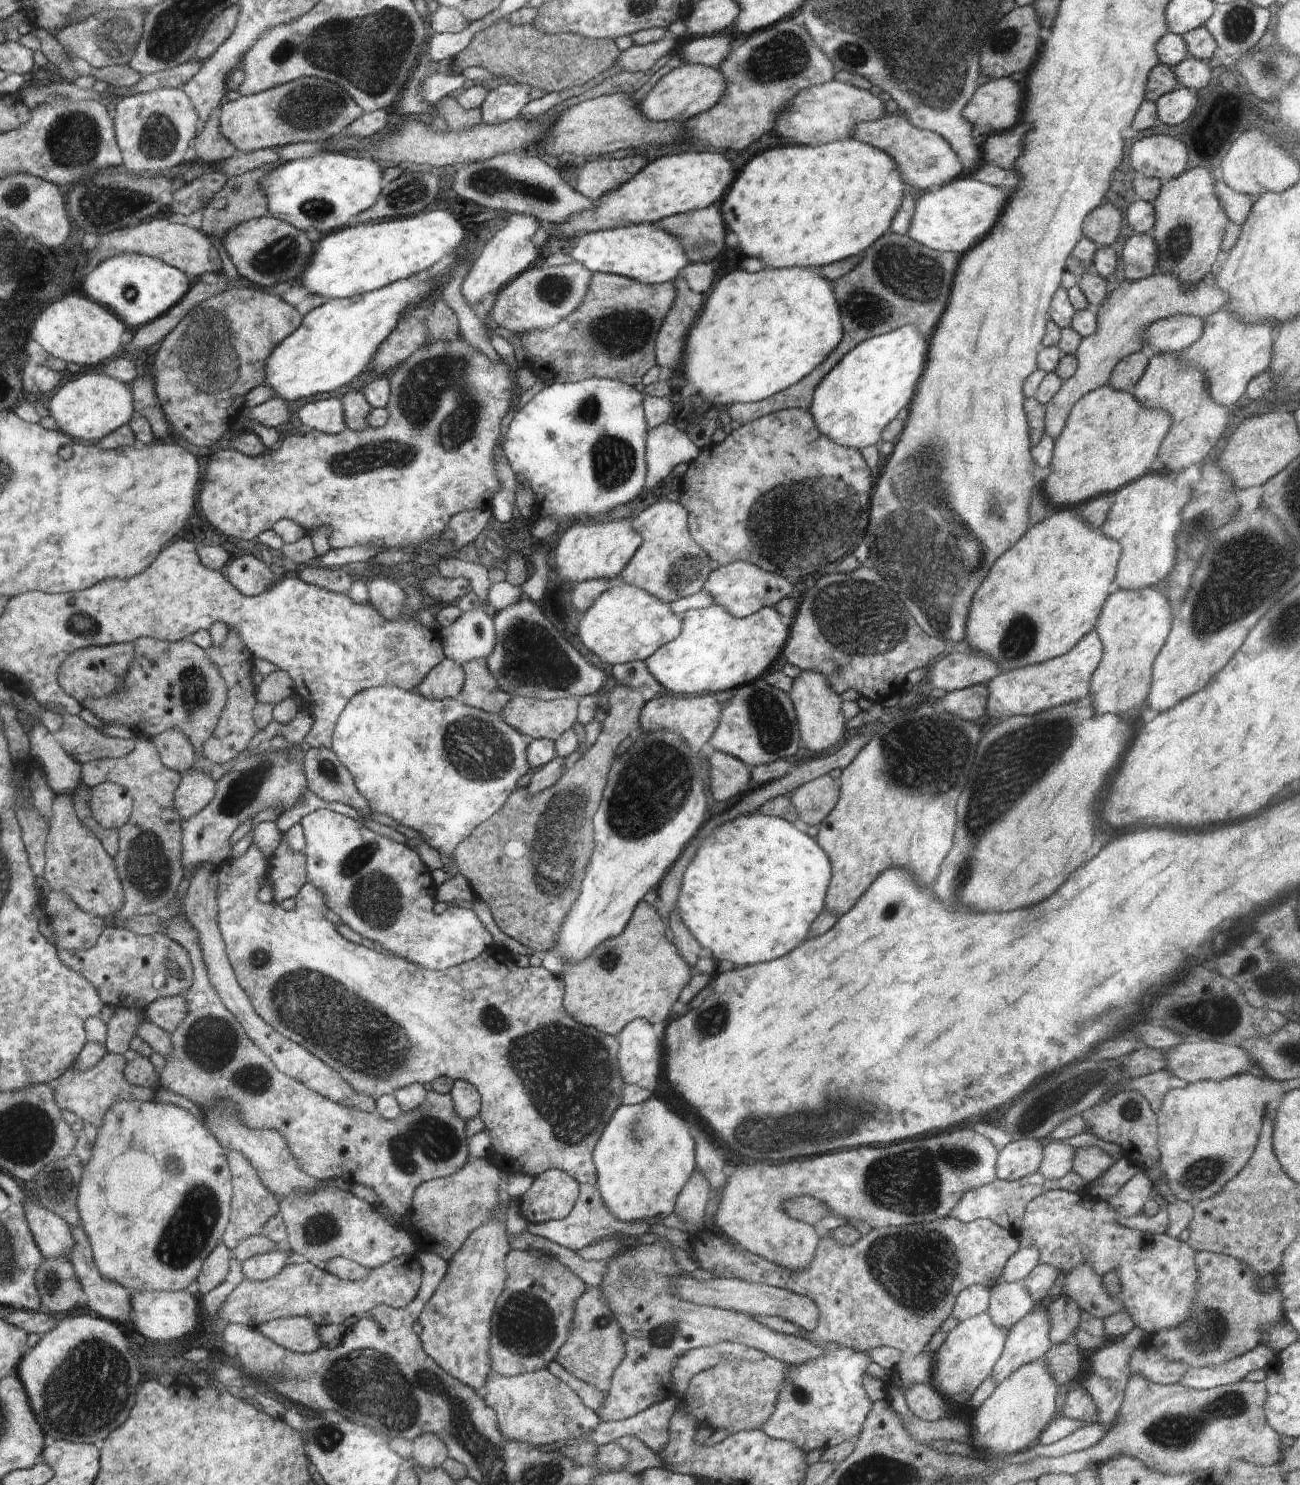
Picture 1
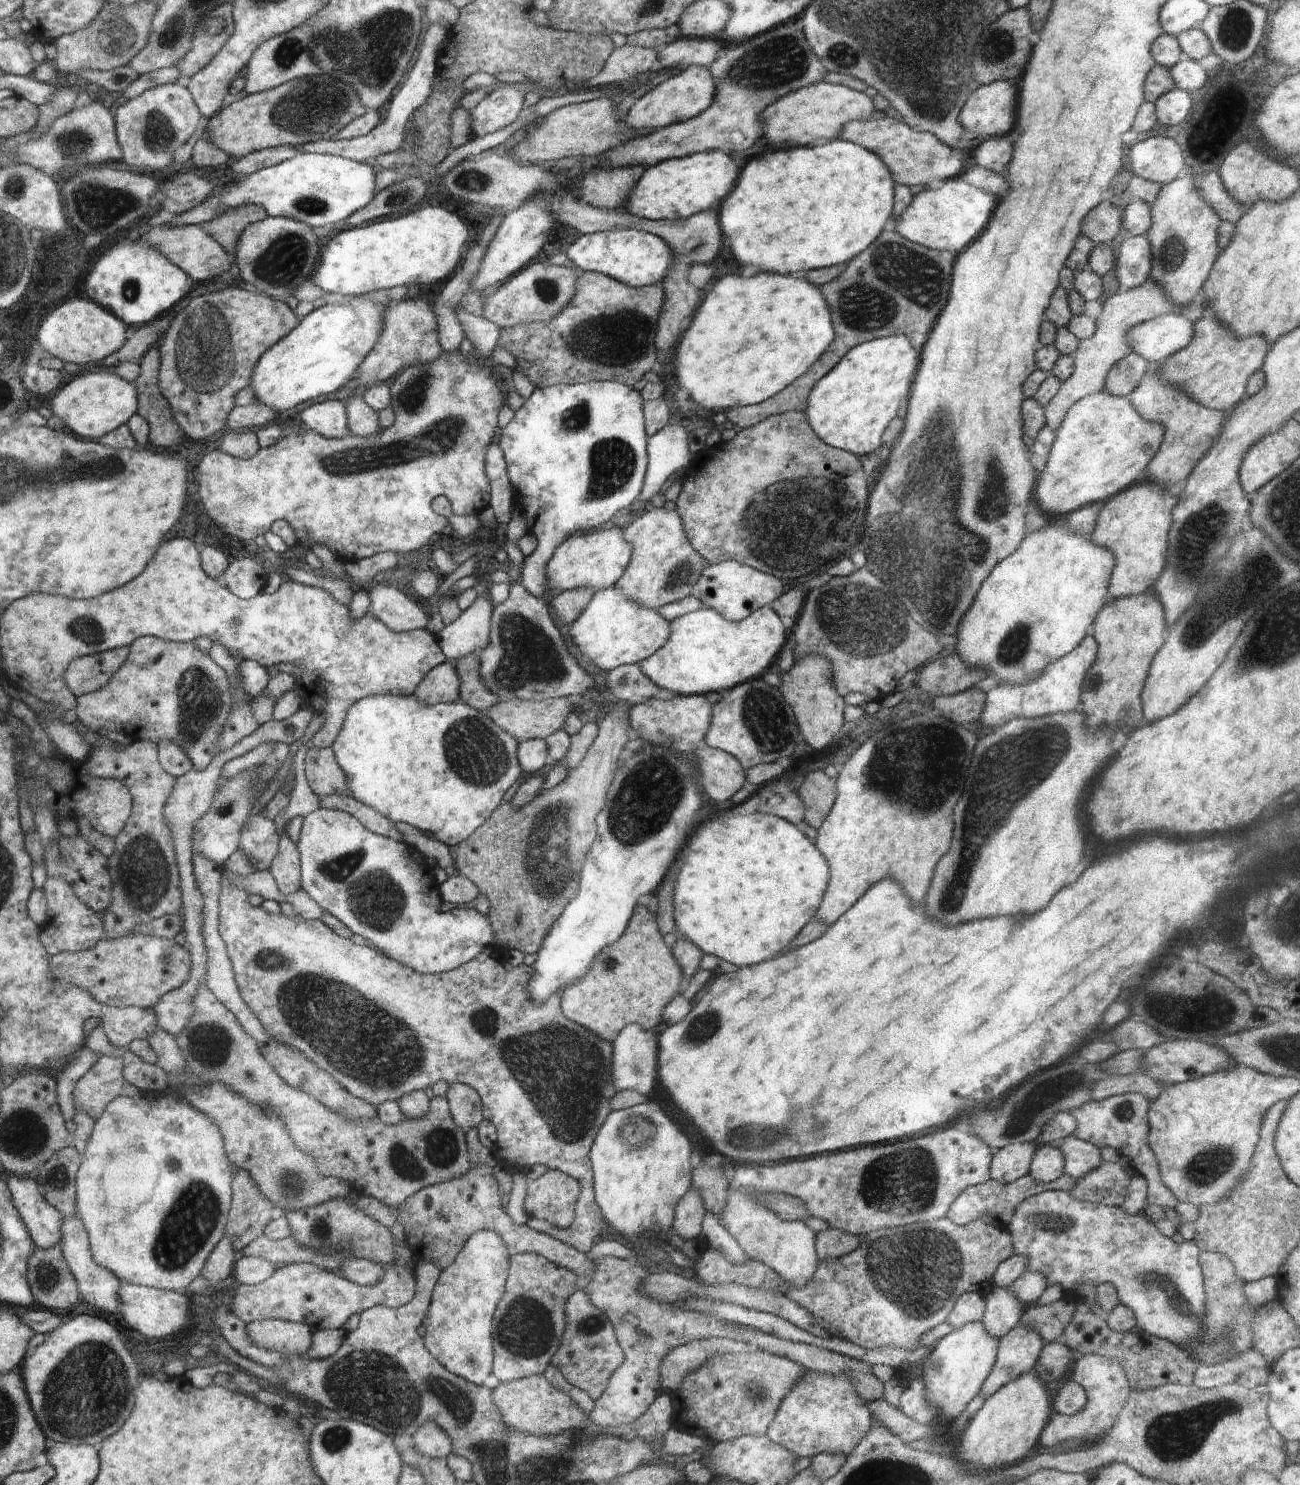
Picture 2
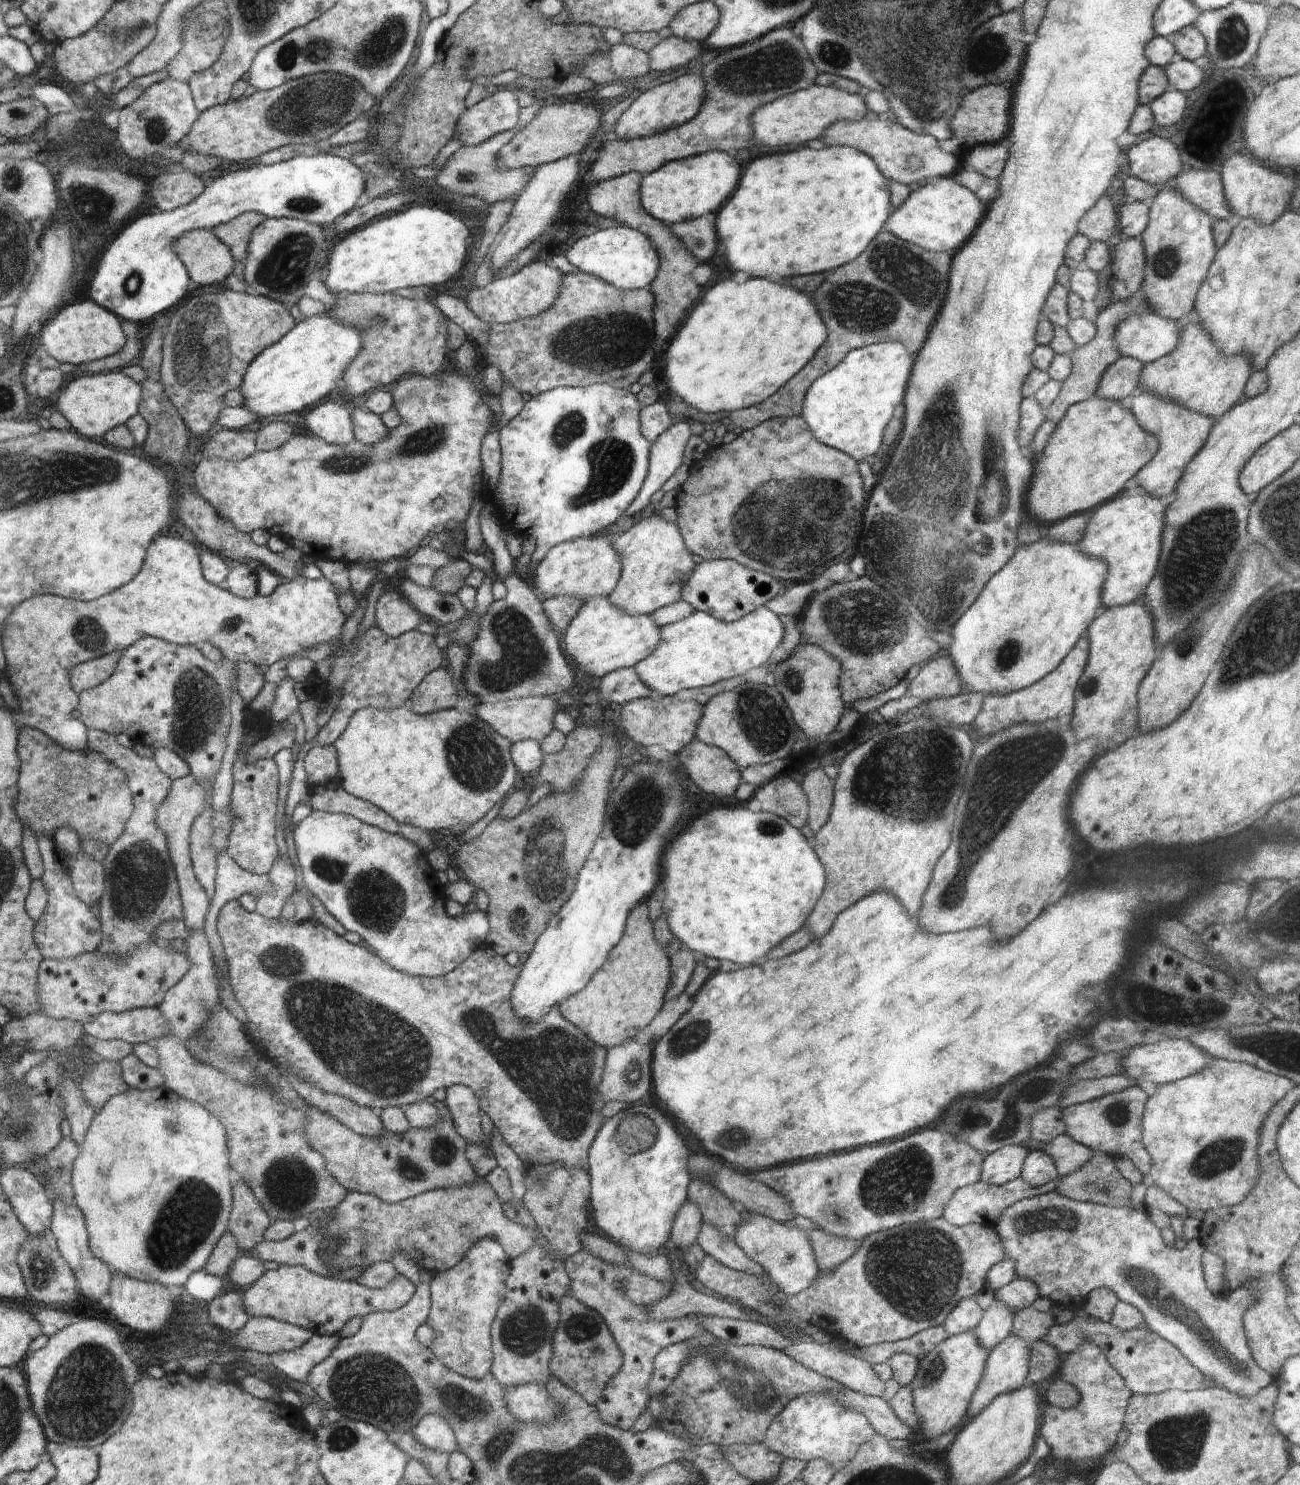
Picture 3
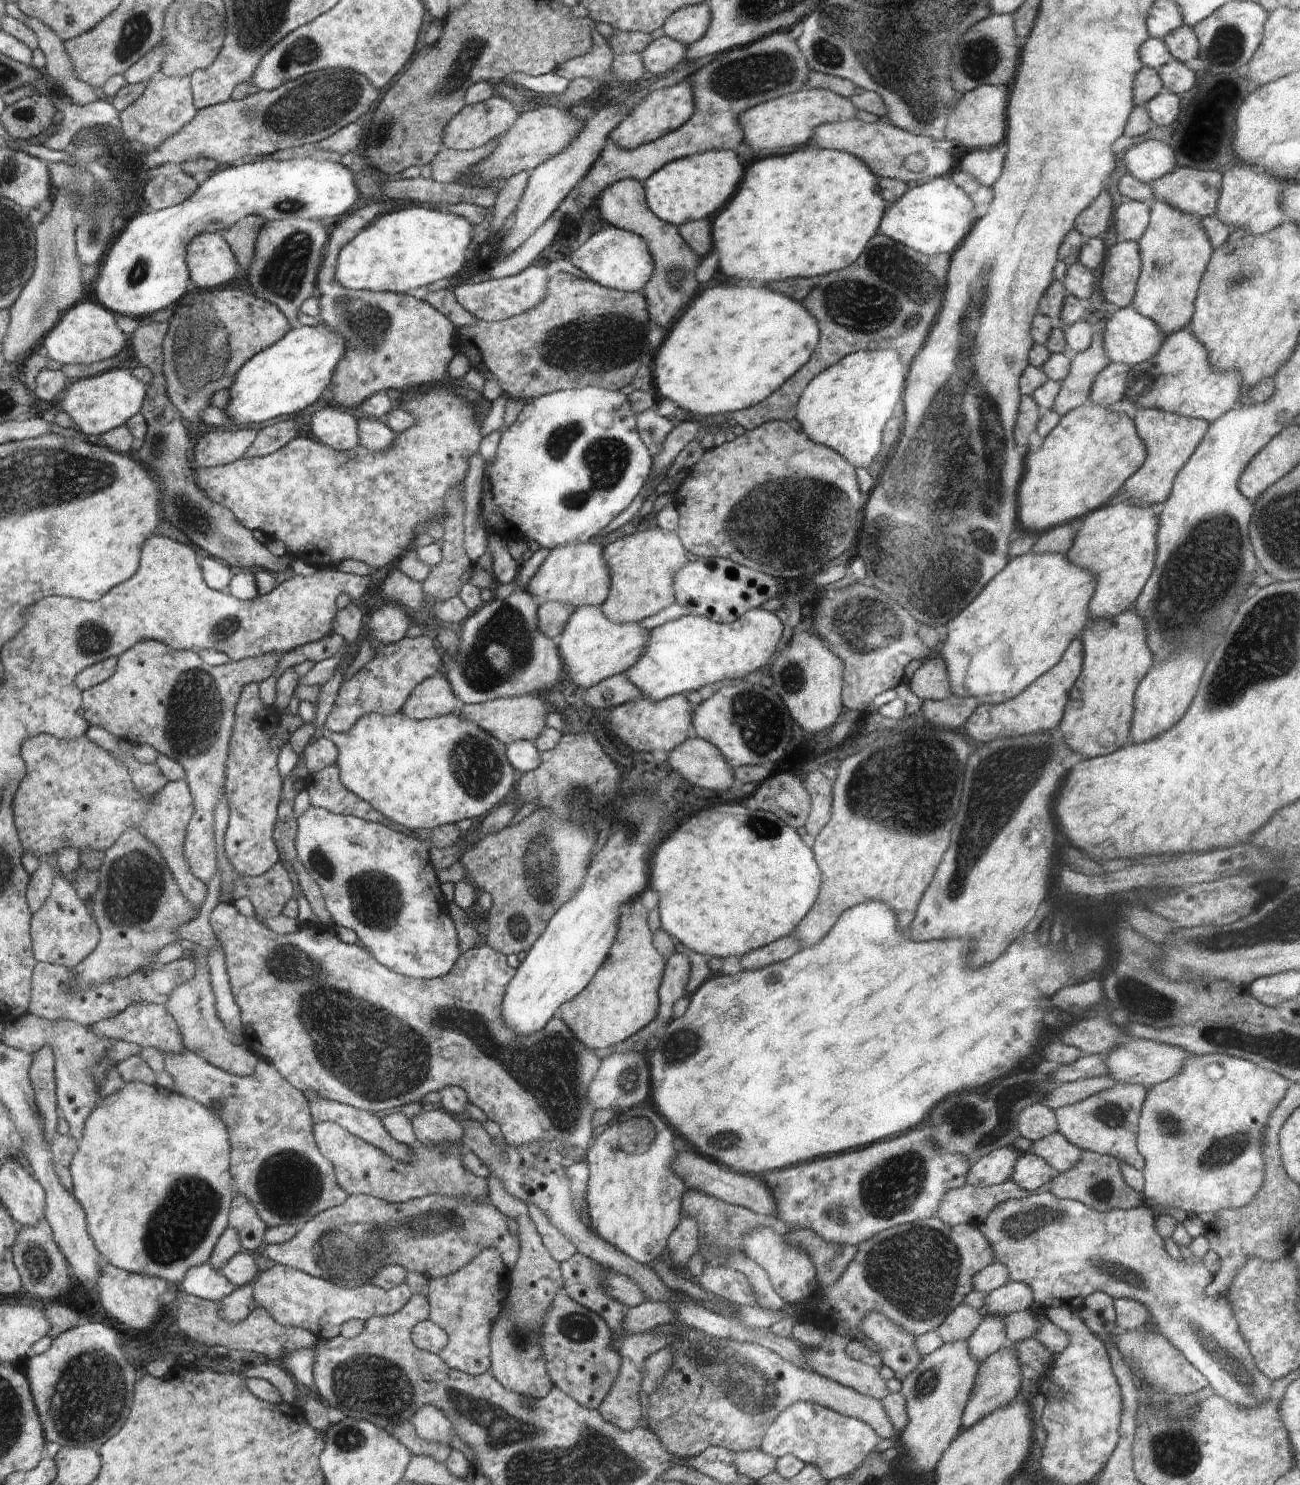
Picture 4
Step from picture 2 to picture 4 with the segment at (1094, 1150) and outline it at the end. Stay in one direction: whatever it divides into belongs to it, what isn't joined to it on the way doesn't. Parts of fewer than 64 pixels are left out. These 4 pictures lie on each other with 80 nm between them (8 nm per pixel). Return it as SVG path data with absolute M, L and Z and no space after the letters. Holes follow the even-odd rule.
M1057 1130L1052 1134L1034 1141L1029 1151L1048 1163L1056 1173L1068 1170L1080 1160L1082 1149L1068 1142Z

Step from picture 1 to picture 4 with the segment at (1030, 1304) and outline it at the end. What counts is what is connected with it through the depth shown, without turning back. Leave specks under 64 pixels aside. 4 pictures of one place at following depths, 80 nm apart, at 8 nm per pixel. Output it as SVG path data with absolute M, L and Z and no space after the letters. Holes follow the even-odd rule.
M984 1314L982 1322L967 1340L969 1353L980 1364L1008 1343L1004 1323L998 1315Z

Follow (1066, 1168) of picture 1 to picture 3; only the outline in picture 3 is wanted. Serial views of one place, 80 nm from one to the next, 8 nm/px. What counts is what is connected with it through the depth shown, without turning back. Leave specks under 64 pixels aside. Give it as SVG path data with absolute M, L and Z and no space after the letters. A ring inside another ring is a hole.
M1041 1149L1029 1151L1023 1162L1019 1177L1033 1187L1041 1187L1060 1179L1054 1161L1046 1151Z

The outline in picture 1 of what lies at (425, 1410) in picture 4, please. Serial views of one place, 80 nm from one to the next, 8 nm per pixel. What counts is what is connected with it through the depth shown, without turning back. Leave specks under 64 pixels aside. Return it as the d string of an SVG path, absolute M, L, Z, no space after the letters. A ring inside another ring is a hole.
M424 1433L414 1439L410 1460L425 1469L439 1467L449 1457L446 1445L434 1433Z

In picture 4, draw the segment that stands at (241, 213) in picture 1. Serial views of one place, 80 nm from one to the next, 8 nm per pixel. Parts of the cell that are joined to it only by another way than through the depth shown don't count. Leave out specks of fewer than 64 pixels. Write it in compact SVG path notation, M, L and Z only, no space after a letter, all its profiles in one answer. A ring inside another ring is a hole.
M250 216L238 221L229 229L223 230L222 235L239 259L241 268L250 269L255 258L255 244L259 230L266 220L259 216Z

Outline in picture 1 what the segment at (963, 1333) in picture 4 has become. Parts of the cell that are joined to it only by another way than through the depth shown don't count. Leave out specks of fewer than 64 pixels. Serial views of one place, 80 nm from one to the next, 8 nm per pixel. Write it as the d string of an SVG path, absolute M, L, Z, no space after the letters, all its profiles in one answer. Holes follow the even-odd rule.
M969 1286L957 1294L951 1317L961 1323L970 1317L981 1315L988 1308L989 1298L988 1287Z

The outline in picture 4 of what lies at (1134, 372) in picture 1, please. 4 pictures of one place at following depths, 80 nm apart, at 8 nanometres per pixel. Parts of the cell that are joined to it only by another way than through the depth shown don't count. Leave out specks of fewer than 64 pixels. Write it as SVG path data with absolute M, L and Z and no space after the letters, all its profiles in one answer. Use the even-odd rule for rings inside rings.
M1108 363L1095 376L1089 400L1094 405L1109 408L1122 400L1127 389L1127 374L1131 365L1122 363Z

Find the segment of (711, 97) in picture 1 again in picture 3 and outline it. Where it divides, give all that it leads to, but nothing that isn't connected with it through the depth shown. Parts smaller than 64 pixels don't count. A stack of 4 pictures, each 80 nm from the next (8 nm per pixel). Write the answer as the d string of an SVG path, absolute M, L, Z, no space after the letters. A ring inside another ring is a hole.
M689 71L674 81L644 91L636 98L615 125L615 138L631 141L635 138L650 137L668 129L678 128L685 122L691 121L699 113L704 99L706 99L706 83L702 75L692 74Z

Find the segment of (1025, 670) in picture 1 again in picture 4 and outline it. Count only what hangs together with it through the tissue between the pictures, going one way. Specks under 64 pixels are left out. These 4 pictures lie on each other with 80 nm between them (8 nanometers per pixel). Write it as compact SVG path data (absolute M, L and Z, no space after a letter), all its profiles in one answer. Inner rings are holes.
M1072 639L1058 664L1041 674L1018 696L1003 703L978 705L965 722L966 737L976 742L989 743L994 739L1009 739L1054 730L1061 724L1069 692L1080 676L1082 667L1082 641Z

